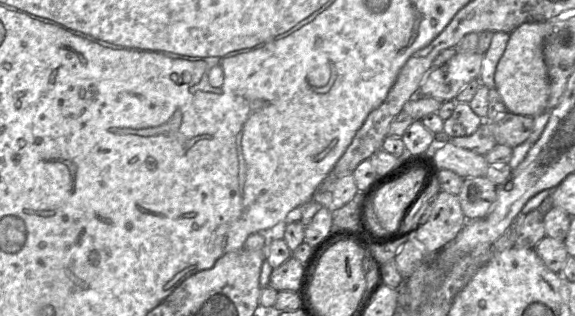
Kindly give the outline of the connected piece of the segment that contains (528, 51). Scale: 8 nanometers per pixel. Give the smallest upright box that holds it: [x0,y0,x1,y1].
[495,22,550,118]

